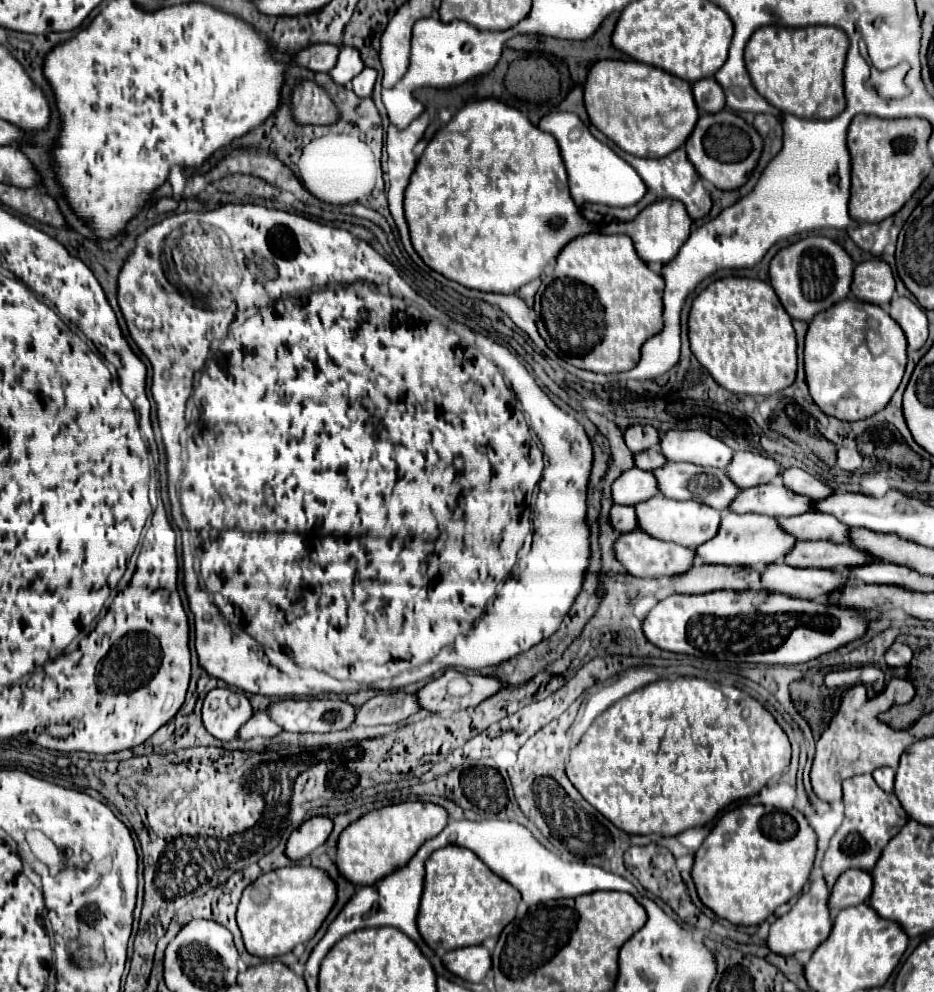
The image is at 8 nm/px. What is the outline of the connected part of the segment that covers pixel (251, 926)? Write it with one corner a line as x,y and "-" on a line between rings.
285,866
275,872
259,876
243,891
239,901
239,910
237,910
237,924
243,934
247,952
253,956
261,956
261,958
275,958
275,956
283,956
291,952
297,944
309,942
315,936
315,932
321,928
325,918
329,916
335,902
337,902
337,884
321,868

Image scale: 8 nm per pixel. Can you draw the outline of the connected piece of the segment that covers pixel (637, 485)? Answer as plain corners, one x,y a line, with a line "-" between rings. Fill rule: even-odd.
631,468
623,472
611,486
611,494
615,504
623,506
637,506
639,502
645,502
647,498
653,498
659,494
659,486
655,482
655,476
651,472
-
621,498
621,500
617,500

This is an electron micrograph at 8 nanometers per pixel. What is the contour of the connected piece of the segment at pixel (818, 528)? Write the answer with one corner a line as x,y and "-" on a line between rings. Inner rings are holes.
811,512
799,518
779,518
779,526
797,540
829,540
847,544
847,526
831,514

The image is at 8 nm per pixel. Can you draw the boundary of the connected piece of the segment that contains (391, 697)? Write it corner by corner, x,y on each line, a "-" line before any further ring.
383,692
361,708
357,708
355,724
359,726
379,726
379,724
397,724
419,712
419,702
415,694
407,692

